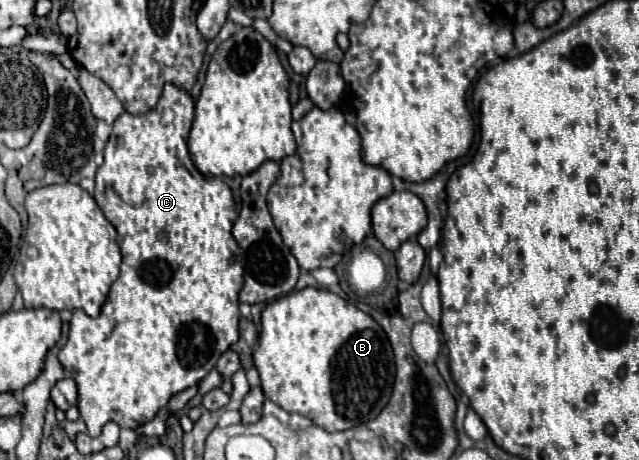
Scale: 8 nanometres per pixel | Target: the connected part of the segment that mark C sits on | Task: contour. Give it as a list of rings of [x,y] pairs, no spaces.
[[[165,84],[163,94],[157,102],[157,106],[141,116],[131,116],[129,112],[123,112],[115,124],[113,124],[113,134],[109,136],[109,142],[105,146],[105,162],[96,172],[95,180],[91,178],[83,178],[81,186],[89,192],[93,192],[93,188],[100,194],[95,196],[98,206],[103,210],[105,218],[115,226],[117,230],[117,242],[121,246],[121,254],[123,254],[123,262],[121,262],[121,274],[119,278],[113,282],[111,290],[109,290],[109,302],[113,304],[113,312],[107,312],[107,302],[101,308],[101,314],[97,318],[87,316],[83,310],[73,310],[73,318],[71,318],[71,332],[69,332],[69,342],[61,348],[59,352],[59,362],[61,366],[73,376],[73,380],[77,382],[77,390],[79,390],[79,398],[77,398],[77,408],[79,414],[83,418],[83,422],[87,424],[87,432],[89,436],[99,436],[101,428],[107,422],[115,422],[119,424],[119,428],[137,428],[145,422],[149,422],[159,408],[163,408],[169,398],[189,386],[195,386],[199,380],[203,380],[213,368],[217,358],[239,340],[239,290],[243,286],[243,264],[239,264],[239,256],[241,256],[241,248],[235,242],[235,238],[231,236],[231,226],[233,220],[237,218],[237,206],[233,198],[231,188],[227,186],[227,182],[223,178],[207,178],[203,176],[191,162],[189,150],[187,150],[187,136],[191,130],[191,122],[193,122],[193,100],[187,92],[179,90],[173,84]]]

